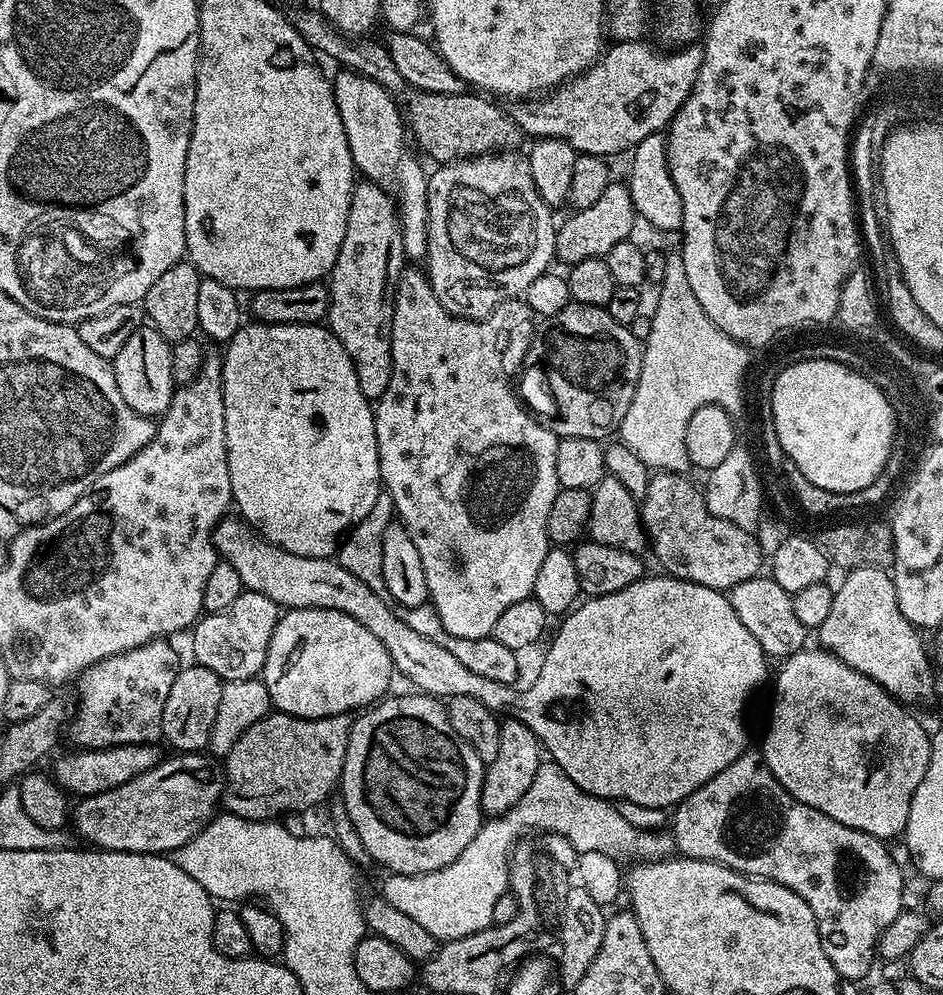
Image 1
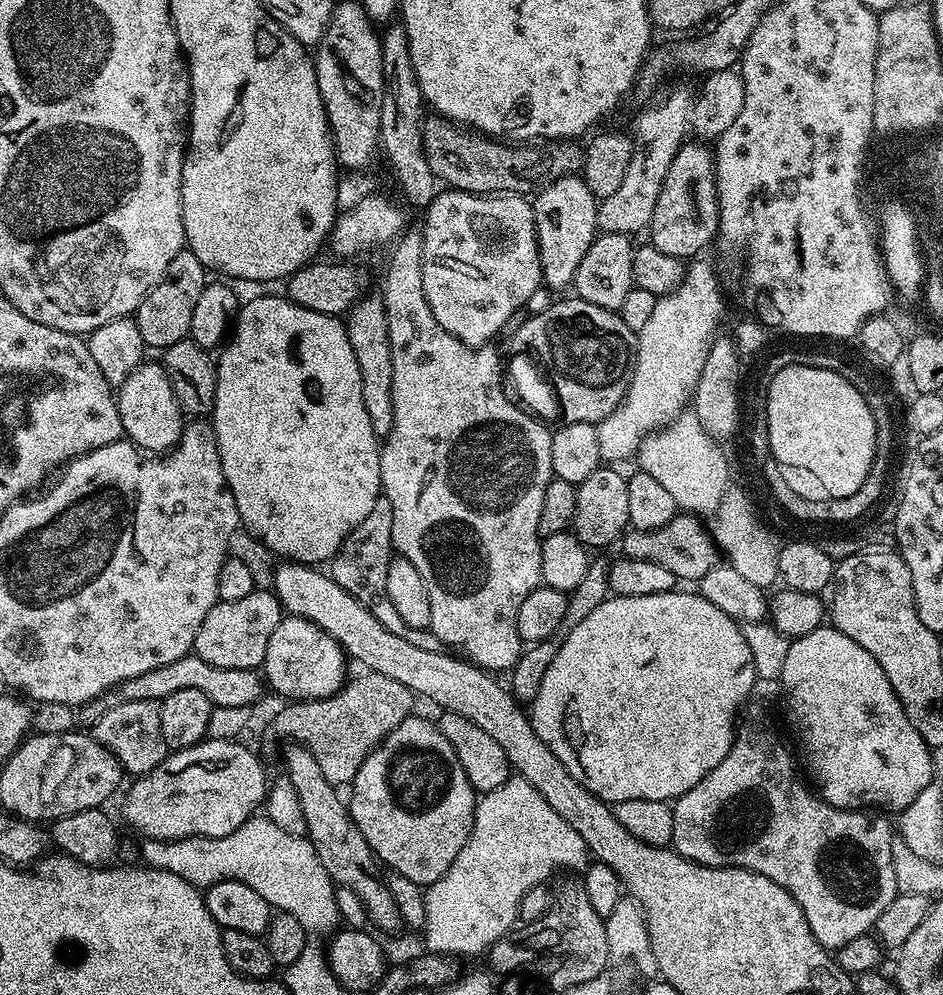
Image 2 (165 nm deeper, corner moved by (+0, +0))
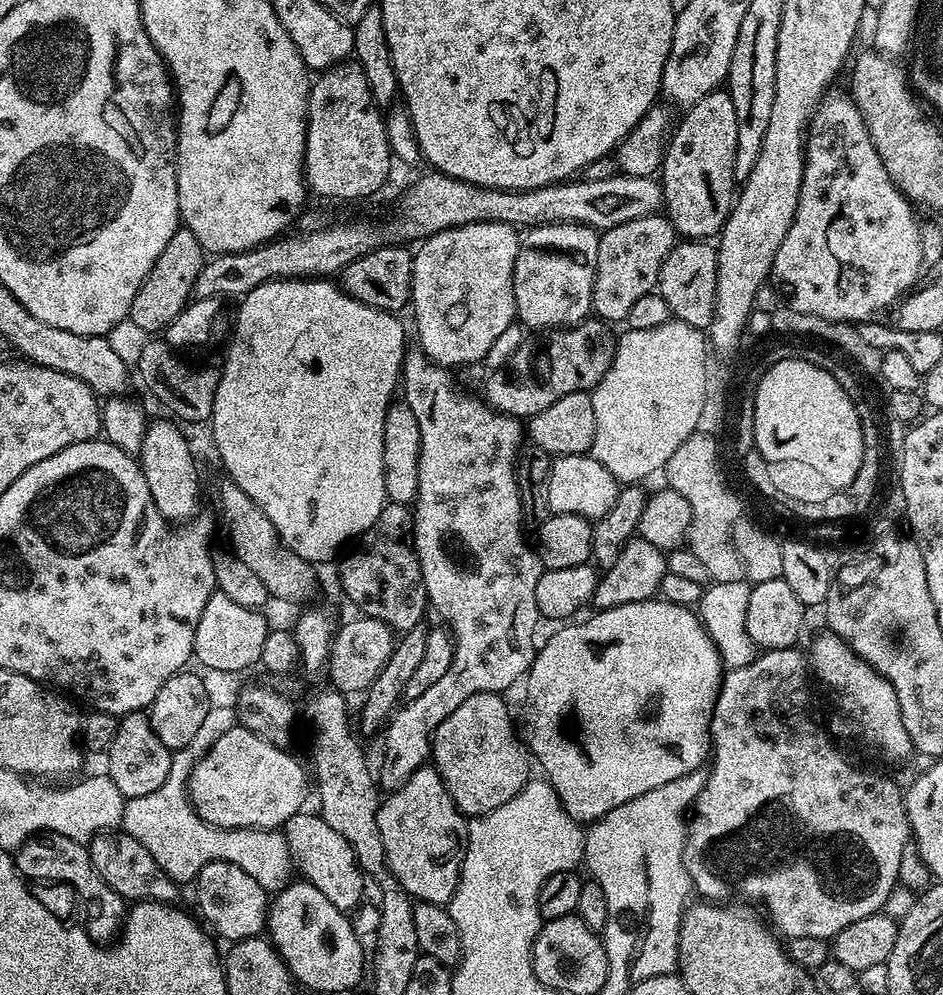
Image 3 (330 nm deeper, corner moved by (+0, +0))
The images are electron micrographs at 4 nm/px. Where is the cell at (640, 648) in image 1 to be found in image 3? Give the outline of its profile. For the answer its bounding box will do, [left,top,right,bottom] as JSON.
[522,598,726,822]

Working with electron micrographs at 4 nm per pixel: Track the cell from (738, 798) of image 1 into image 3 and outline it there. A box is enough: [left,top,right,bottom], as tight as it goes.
[684,647,910,941]

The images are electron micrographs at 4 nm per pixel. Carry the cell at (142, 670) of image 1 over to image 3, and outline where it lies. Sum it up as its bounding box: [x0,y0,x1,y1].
[106,712,173,798]

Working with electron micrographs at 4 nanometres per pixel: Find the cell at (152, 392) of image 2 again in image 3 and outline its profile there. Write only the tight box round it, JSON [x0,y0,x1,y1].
[138,419,201,522]

